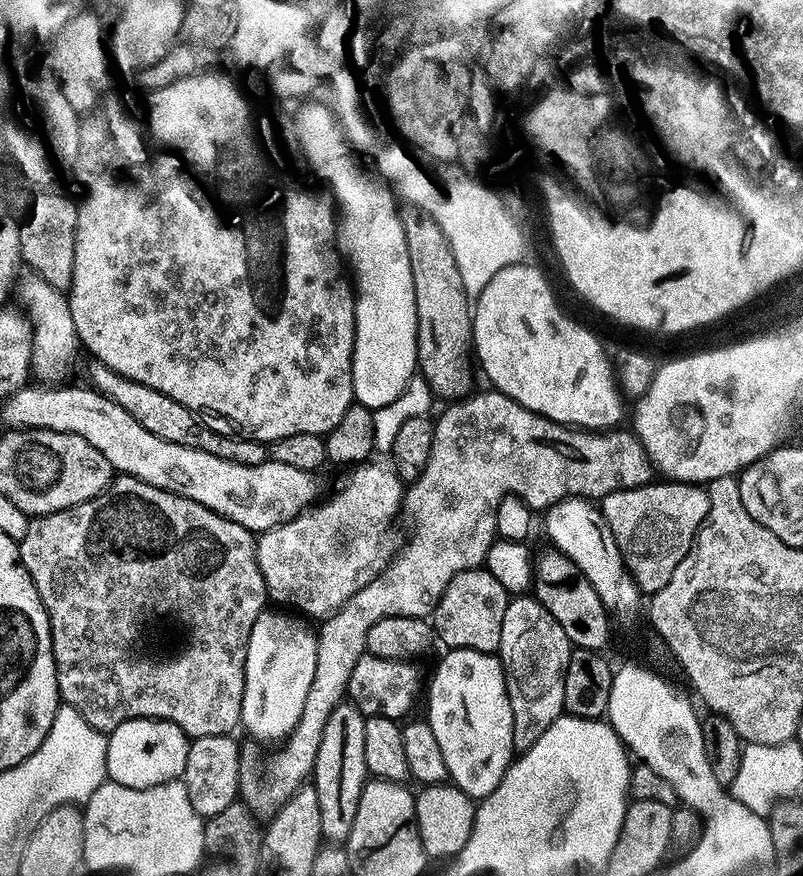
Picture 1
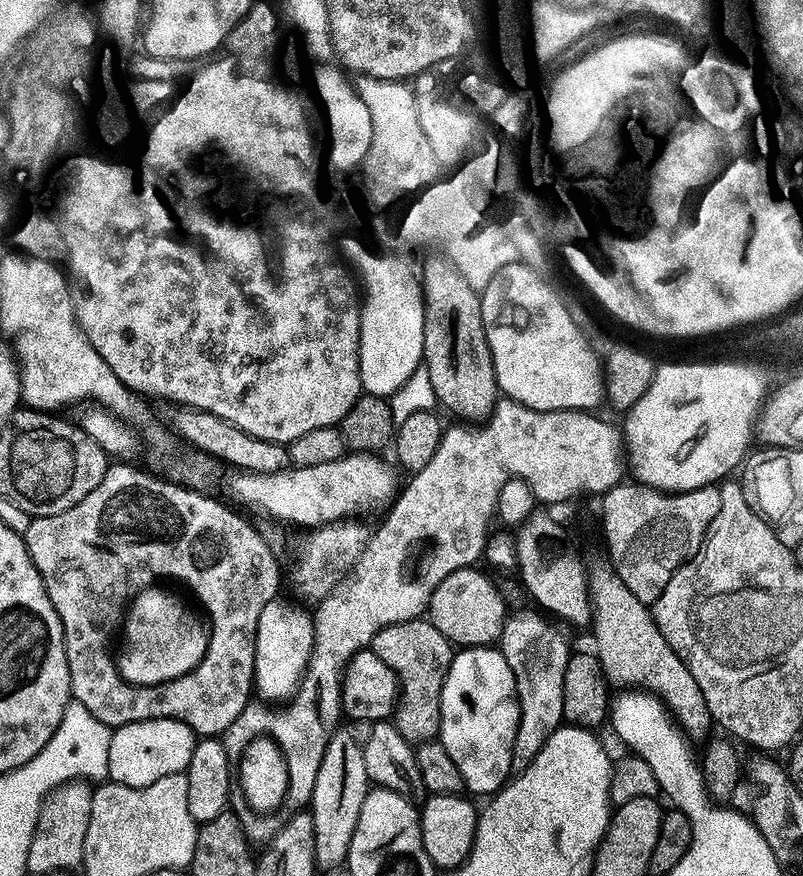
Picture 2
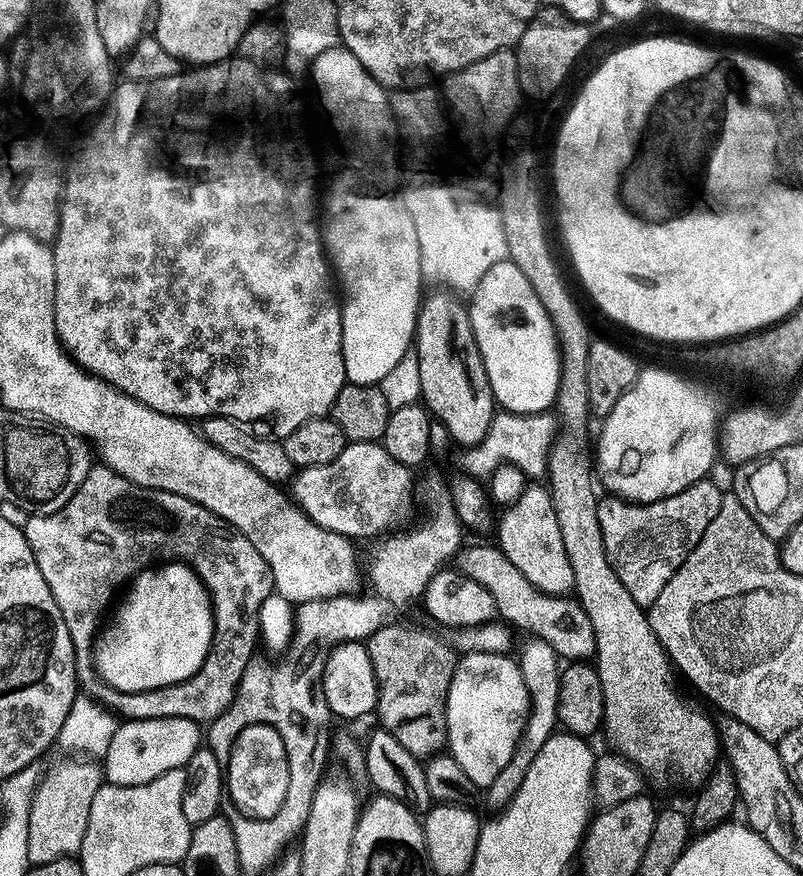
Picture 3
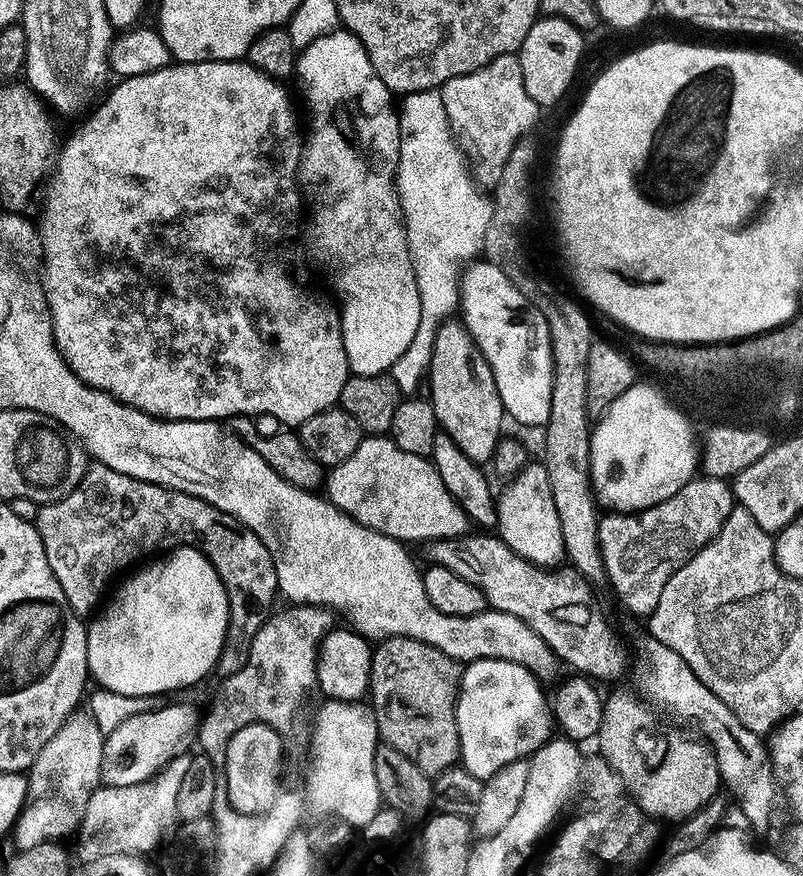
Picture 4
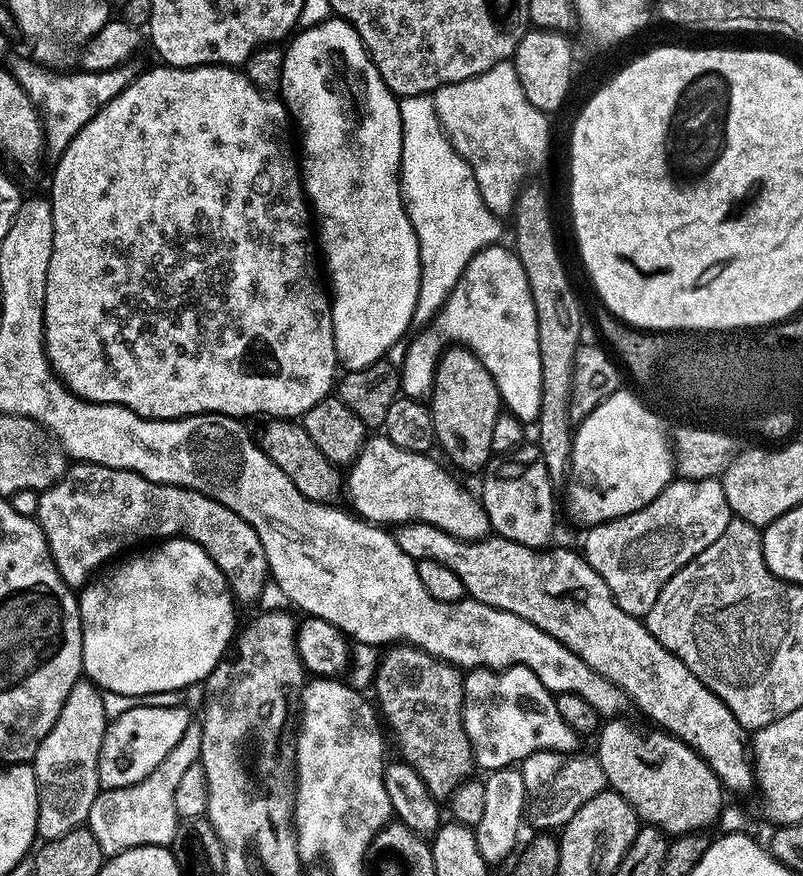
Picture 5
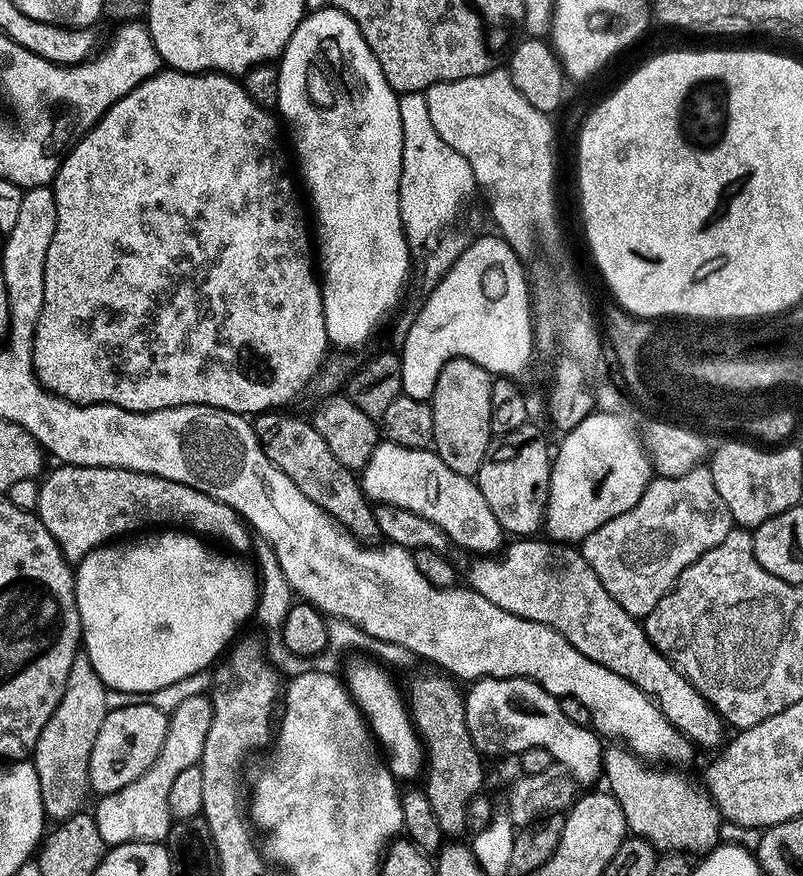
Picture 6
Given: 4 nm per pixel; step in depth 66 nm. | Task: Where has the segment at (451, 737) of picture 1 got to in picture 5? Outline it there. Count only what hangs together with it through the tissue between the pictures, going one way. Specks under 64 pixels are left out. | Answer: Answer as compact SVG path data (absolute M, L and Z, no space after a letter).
M478 668L469 671L464 678L464 725L470 738L472 756L476 759L476 768L495 770L523 762L535 752L558 752L572 754L577 751L578 734L562 722L558 714L556 696L538 682L538 678L529 668Z

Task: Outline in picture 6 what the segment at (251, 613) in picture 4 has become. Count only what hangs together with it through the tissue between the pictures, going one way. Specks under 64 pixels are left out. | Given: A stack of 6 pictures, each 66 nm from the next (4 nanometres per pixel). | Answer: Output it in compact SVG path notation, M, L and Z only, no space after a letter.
M60 464L52 473L50 472L39 481L40 493L34 511L46 526L46 530L50 530L50 534L63 550L64 557L70 562L79 562L85 556L90 555L95 548L105 547L117 538L127 537L124 536L127 532L136 532L139 528L152 530L157 526L183 526L189 533L199 534L204 538L213 536L214 539L225 540L226 543L233 544L236 548L244 548L248 544L250 532L242 517L226 502L218 502L210 498L210 494L202 490L194 490L194 486L186 486L170 478L125 468Z

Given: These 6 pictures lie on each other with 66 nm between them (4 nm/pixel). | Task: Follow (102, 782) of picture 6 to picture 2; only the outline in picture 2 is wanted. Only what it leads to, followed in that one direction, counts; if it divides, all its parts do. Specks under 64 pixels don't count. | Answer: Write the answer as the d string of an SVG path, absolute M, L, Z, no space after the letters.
M147 720L115 729L108 755L108 774L111 783L141 788L150 786L150 782L158 782L158 778L166 778L175 772L184 772L197 739L190 726L177 720Z

